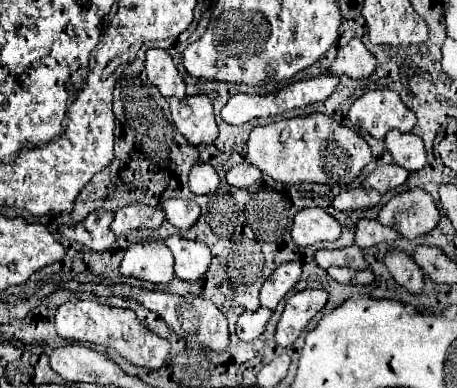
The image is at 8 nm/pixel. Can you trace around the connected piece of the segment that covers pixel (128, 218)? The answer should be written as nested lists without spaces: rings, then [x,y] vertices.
[[[132,204],[116,212],[112,222],[112,232],[116,236],[124,236],[128,230],[156,230],[164,220],[164,212],[160,208],[150,208],[144,204]]]

